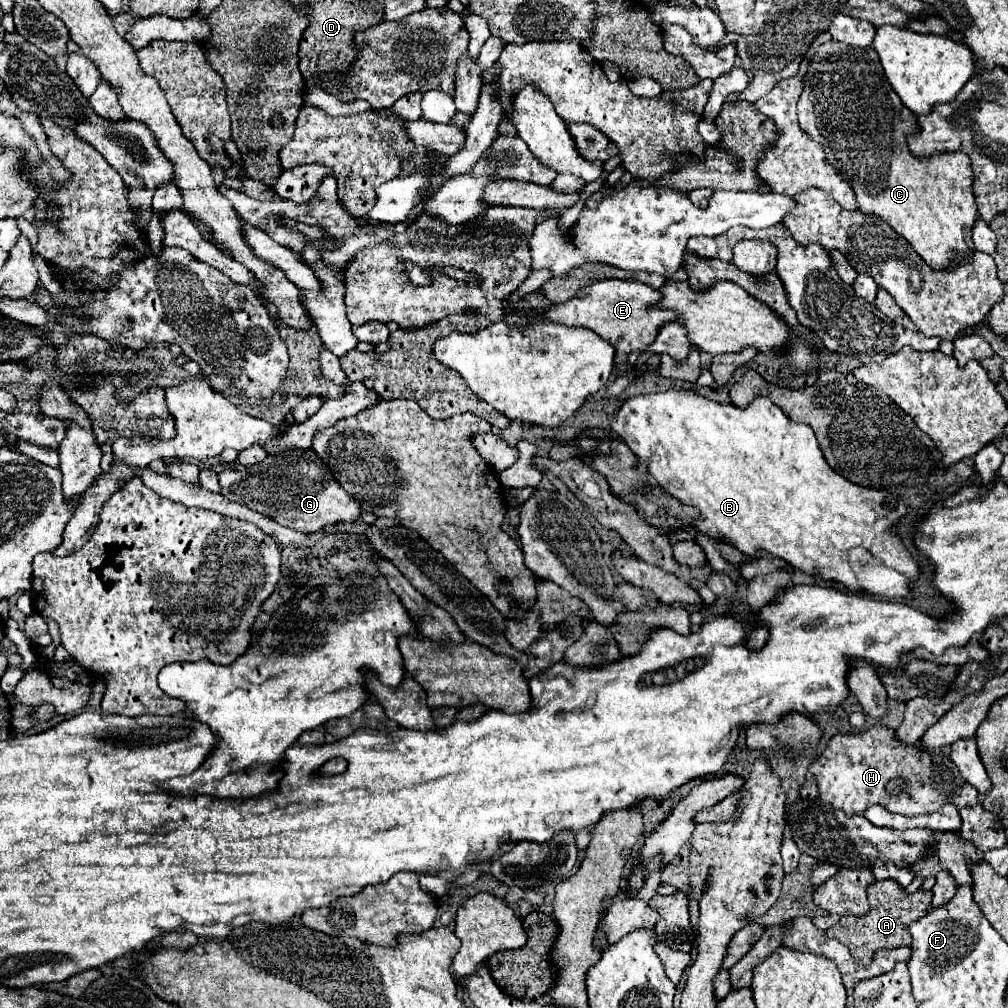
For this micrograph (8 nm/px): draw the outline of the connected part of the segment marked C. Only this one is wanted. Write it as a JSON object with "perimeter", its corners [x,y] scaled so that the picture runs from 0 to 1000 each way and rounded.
{"perimeter":[[[822,41],[811,47],[803,61],[803,70],[797,78],[799,88],[791,104],[793,124],[803,136],[816,144],[820,158],[846,186],[852,209],[876,215],[928,269],[949,263],[951,255],[955,253],[965,253],[967,245],[963,227],[969,219],[969,203],[965,195],[963,160],[957,152],[906,156],[900,146],[900,134],[912,130],[910,120],[906,112],[902,112],[902,108],[894,104],[894,98],[890,96],[890,92],[886,92],[880,78],[876,80],[876,68],[866,47],[850,49],[832,41]]]}

